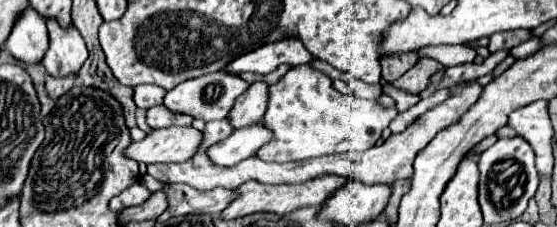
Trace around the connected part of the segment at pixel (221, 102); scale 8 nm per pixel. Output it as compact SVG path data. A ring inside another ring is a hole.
M218 71L212 75L202 75L196 79L188 79L180 85L176 85L174 89L170 89L164 97L164 105L174 111L174 113L188 113L196 119L204 119L204 121L212 121L212 119L224 119L232 105L234 99L244 93L248 89L248 83L240 77L240 75L232 75L226 71Z

